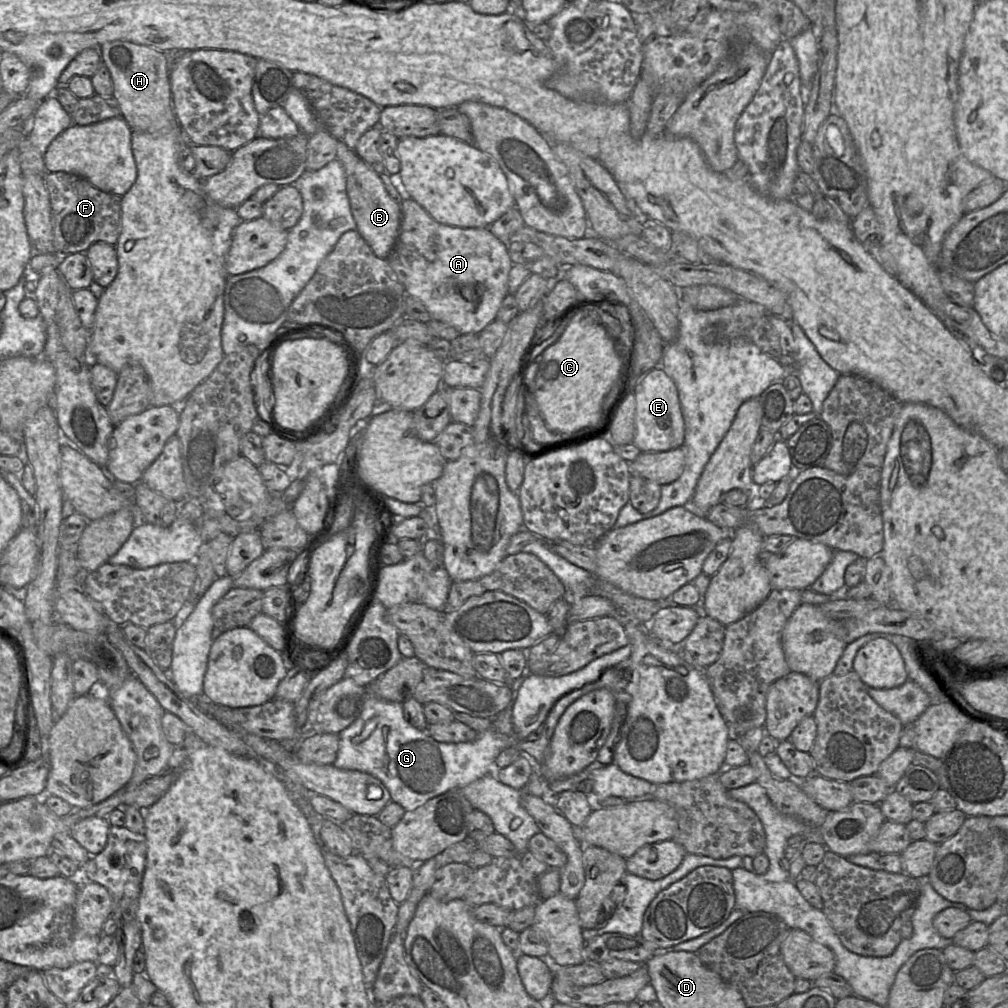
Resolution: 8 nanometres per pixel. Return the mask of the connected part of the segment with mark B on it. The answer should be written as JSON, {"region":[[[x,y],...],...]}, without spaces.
{"region":[[[341,141],[337,142],[336,159],[341,162],[346,174],[346,191],[357,225],[356,230],[377,257],[387,259],[395,246],[400,230],[401,202],[389,195],[379,174],[368,166],[353,149]]]}

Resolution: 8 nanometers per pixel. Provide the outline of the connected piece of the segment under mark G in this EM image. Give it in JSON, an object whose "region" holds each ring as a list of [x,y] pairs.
{"region":[[[526,673],[509,683],[513,691],[509,705],[492,719],[492,726],[484,732],[478,732],[474,741],[461,743],[441,743],[434,740],[426,730],[419,730],[410,725],[403,715],[400,702],[386,701],[377,697],[371,690],[371,683],[366,688],[366,698],[359,717],[339,733],[339,748],[332,765],[339,769],[356,770],[378,778],[388,789],[391,801],[401,805],[405,811],[412,811],[428,800],[454,789],[461,789],[479,778],[495,771],[495,760],[505,749],[516,747],[519,741],[513,722],[512,709],[517,692],[526,678]]]}

